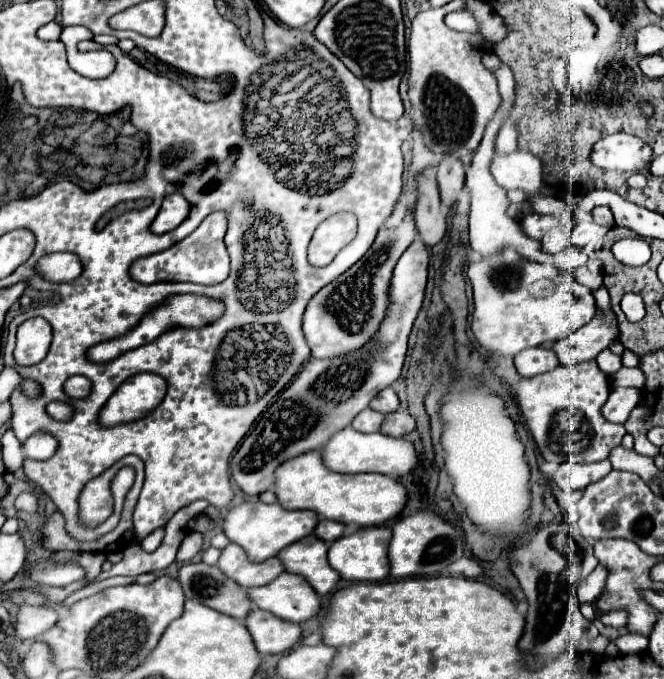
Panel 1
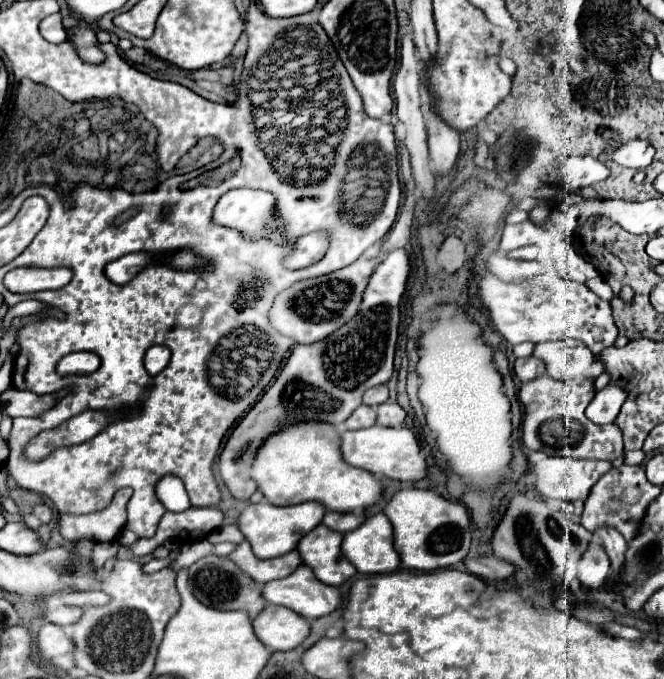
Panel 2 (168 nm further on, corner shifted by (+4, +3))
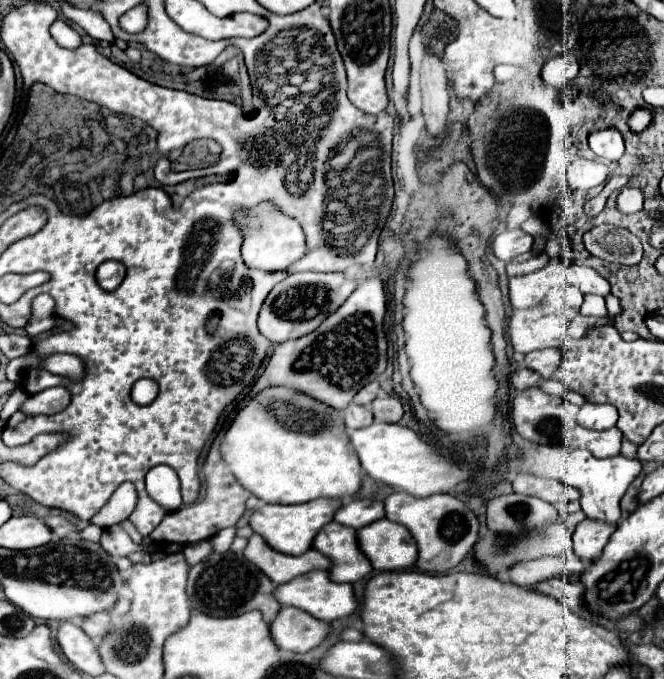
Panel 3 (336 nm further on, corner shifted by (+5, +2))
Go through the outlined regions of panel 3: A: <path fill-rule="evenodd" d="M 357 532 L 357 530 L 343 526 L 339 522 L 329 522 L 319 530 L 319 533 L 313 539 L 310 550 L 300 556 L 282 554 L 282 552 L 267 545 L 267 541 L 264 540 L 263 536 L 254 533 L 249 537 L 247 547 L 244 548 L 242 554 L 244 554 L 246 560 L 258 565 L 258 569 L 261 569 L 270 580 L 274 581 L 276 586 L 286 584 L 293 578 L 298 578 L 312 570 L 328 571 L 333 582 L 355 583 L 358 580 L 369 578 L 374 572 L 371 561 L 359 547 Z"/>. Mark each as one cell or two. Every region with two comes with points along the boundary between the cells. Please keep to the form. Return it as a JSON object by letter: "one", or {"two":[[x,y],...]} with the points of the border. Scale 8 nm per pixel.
{"A":{"two":[[312,547],[318,549],[330,560],[331,563],[327,568],[328,570]]}}

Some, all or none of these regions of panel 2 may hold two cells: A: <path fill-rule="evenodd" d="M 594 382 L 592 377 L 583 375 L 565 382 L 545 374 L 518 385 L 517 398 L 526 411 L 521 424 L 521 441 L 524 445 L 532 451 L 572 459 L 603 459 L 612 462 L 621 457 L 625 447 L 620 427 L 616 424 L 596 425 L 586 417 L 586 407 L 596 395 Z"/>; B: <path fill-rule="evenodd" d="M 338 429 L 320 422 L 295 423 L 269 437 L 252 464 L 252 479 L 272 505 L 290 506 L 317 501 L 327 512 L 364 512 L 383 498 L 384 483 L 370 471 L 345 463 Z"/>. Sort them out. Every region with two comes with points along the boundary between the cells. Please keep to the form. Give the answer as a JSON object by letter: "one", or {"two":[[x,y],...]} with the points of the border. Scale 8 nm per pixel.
{"A":"one","B":"one"}

